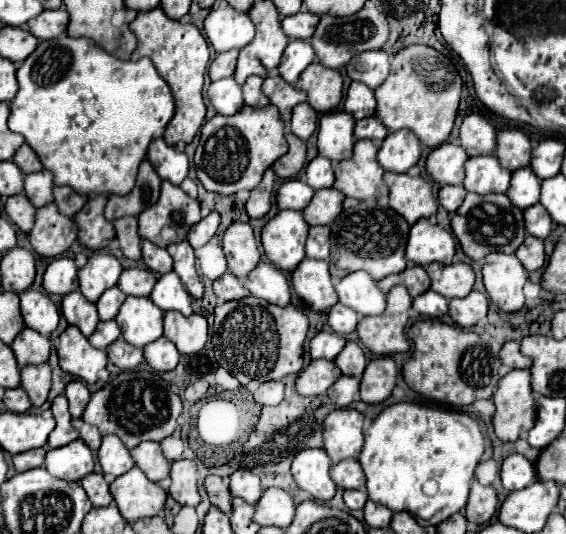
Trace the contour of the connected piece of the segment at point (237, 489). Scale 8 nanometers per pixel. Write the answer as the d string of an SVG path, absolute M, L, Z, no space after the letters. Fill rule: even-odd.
M238 469L236 473L230 475L230 493L232 497L240 497L246 503L256 505L256 501L262 497L260 477L246 469Z

